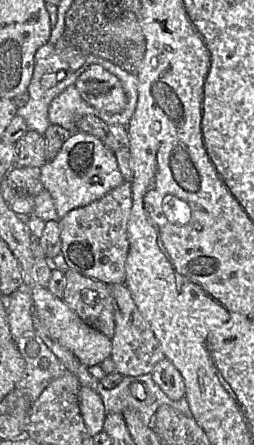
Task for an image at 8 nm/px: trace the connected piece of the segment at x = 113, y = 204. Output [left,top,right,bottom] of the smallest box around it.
[61,180,132,285]

